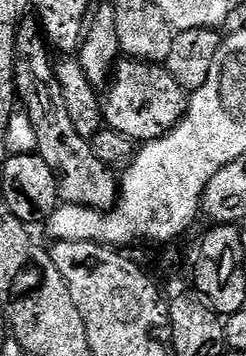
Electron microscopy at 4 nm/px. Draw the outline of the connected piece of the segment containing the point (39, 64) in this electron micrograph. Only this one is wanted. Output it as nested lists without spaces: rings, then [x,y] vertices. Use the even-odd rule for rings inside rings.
[[[35,18],[19,20],[16,51],[16,94],[23,110],[28,113],[37,134],[37,152],[56,174],[60,203],[80,203],[83,207],[111,209],[118,198],[118,179],[92,152],[92,143],[75,133],[63,101],[62,89],[56,80],[54,59],[48,56],[50,43],[45,31]]]

